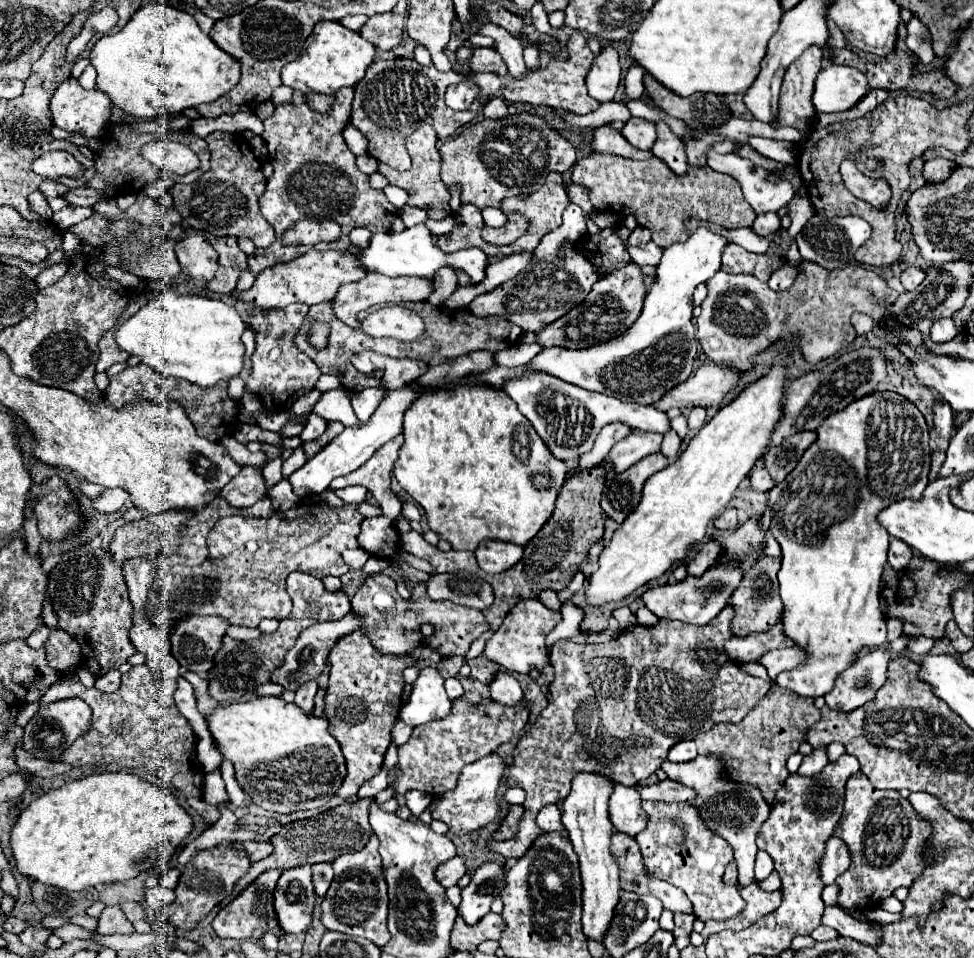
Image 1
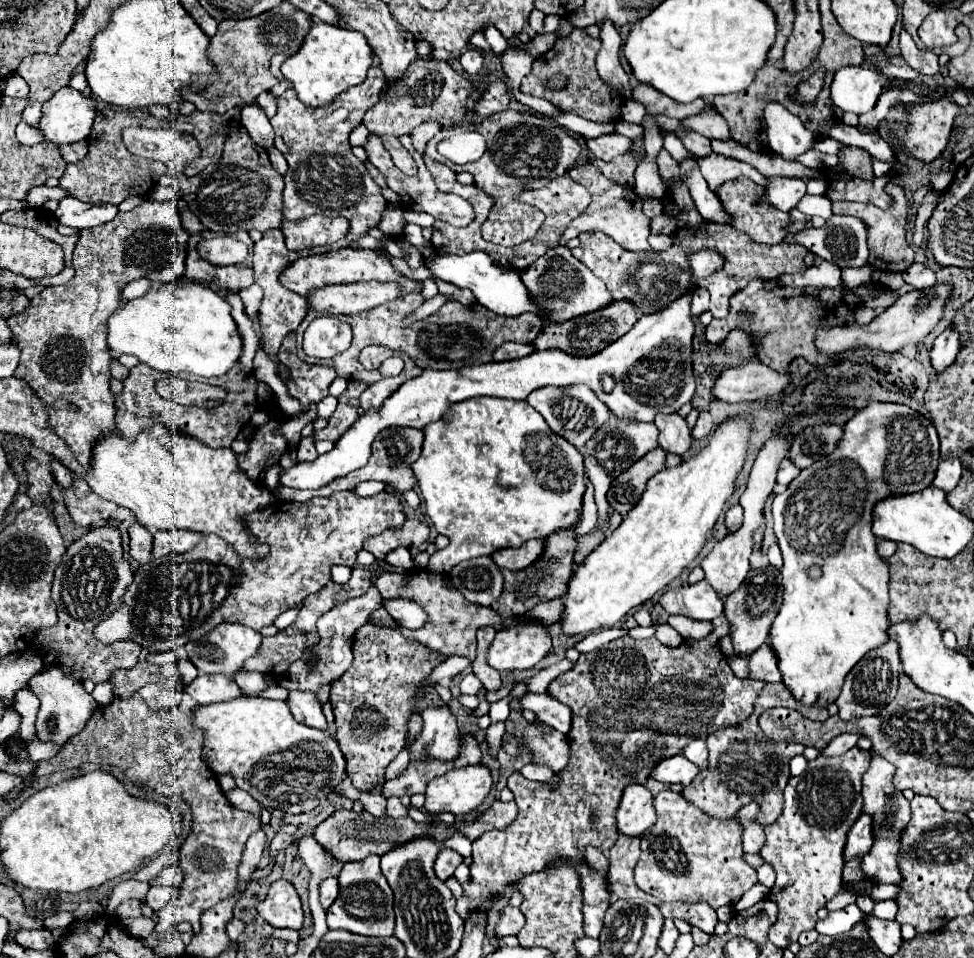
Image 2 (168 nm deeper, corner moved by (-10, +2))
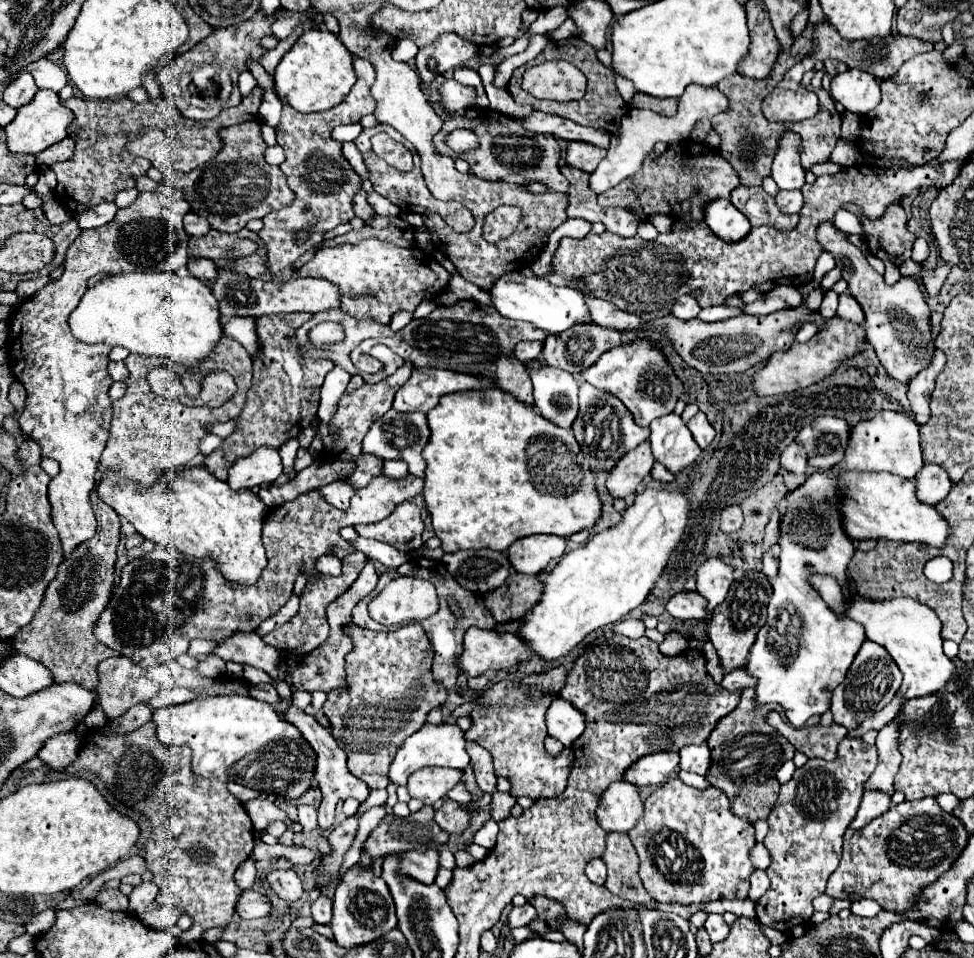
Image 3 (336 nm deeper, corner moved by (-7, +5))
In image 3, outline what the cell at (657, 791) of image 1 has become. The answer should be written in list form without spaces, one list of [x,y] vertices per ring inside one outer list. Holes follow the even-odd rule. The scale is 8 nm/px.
[[[753,689],[743,691],[737,709],[731,711],[731,715],[725,715],[707,739],[713,757],[707,775],[709,783],[723,789],[731,801],[733,813],[743,819],[749,819],[751,823],[767,819],[781,787],[775,779],[775,773],[785,759],[791,761],[795,755],[795,747],[783,735],[779,735],[775,727],[767,723],[767,713],[773,709],[773,705],[755,707],[753,699]]]

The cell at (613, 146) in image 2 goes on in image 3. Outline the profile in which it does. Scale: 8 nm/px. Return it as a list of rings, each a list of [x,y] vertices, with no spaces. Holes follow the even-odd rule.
[[[571,141],[567,145],[567,155],[565,155],[565,161],[567,165],[571,167],[577,167],[581,171],[593,171],[599,161],[605,157],[605,149],[599,149],[595,145],[589,145],[589,143],[577,143],[577,141]]]

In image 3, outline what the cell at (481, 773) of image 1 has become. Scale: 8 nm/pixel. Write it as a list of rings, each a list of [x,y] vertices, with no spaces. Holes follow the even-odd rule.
[[[423,767],[411,775],[407,781],[407,791],[411,797],[425,805],[435,805],[439,799],[447,797],[447,791],[461,781],[463,773],[457,769],[443,767]]]

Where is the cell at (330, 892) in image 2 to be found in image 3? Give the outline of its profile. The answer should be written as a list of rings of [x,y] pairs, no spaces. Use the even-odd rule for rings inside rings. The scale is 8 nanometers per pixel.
[[[319,895],[319,899],[313,901],[313,905],[311,905],[311,915],[313,915],[315,923],[329,925],[331,923],[331,899]]]

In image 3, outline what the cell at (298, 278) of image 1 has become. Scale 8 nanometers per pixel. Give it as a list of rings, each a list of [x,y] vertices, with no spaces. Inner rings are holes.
[[[379,239],[319,249],[315,257],[297,271],[297,277],[317,277],[335,283],[345,313],[355,319],[375,319],[383,325],[387,325],[395,313],[415,311],[423,299],[431,301],[441,291],[447,291],[451,279],[431,253],[419,247],[403,249]]]

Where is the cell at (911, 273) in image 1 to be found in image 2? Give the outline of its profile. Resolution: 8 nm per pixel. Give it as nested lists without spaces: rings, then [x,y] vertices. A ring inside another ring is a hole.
[[[912,264],[906,272],[902,272],[902,278],[906,284],[920,288],[920,290],[926,290],[926,288],[936,284],[934,272],[930,268],[926,268],[924,264]]]

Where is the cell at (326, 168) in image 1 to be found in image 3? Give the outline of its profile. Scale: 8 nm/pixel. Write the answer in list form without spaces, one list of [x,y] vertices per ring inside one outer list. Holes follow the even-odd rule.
[[[355,57],[353,59],[357,81],[343,99],[333,109],[319,111],[319,113],[297,113],[295,109],[283,105],[283,117],[277,125],[277,143],[285,149],[285,161],[279,165],[281,171],[287,177],[287,185],[295,193],[295,199],[291,205],[271,211],[271,215],[265,215],[263,223],[265,227],[259,231],[261,241],[267,245],[269,255],[269,271],[273,273],[273,281],[289,281],[293,273],[293,261],[297,261],[307,249],[317,247],[323,241],[323,231],[333,229],[341,223],[349,223],[349,219],[355,217],[351,199],[361,189],[359,175],[351,169],[347,159],[341,153],[341,143],[331,137],[333,127],[345,125],[345,123],[359,123],[361,117],[373,113],[375,101],[369,95],[371,81],[375,79],[373,65],[365,59]],[[299,231],[311,231],[311,239],[299,239]]]

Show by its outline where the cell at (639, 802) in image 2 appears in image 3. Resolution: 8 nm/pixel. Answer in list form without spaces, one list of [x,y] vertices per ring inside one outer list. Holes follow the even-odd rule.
[[[627,781],[611,783],[611,787],[607,787],[607,791],[601,795],[595,815],[597,815],[597,823],[607,833],[629,831],[643,815],[639,789]]]

